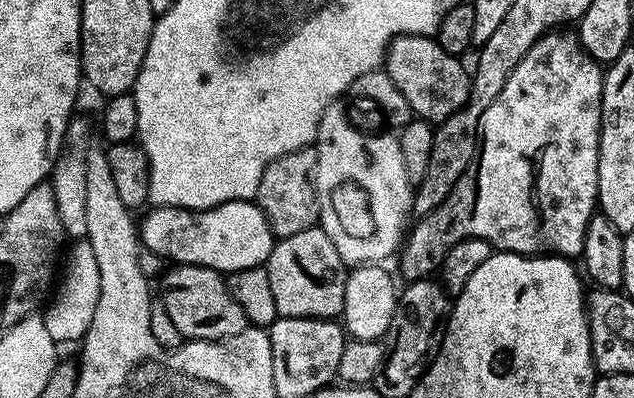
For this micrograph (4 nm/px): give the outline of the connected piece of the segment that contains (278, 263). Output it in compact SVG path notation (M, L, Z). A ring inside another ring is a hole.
M315 225L304 229L304 233L292 233L292 237L278 239L264 266L281 318L337 320L341 316L348 265L340 253L336 253L336 245L332 245L321 226Z

